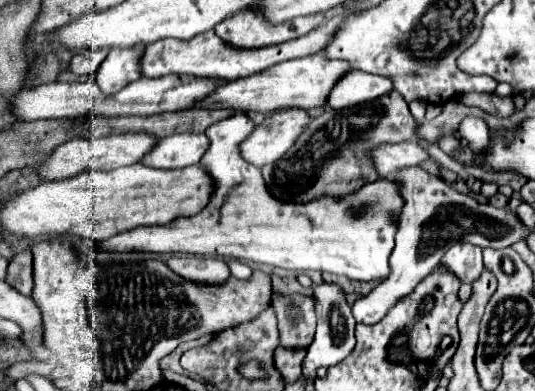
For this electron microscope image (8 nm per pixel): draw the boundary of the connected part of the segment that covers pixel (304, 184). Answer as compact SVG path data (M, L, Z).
M396 90L362 106L346 110L324 110L320 116L310 120L310 126L306 126L306 132L302 132L290 152L262 168L262 176L270 188L270 194L278 196L278 200L318 200L318 196L348 196L350 192L362 188L362 184L370 184L370 180L378 178L372 162L366 158L366 152L372 146L380 142L406 142L412 138L416 138L416 142L434 160L438 160L442 168L482 180L482 170L485 168L460 164L442 152L436 144L426 144L426 140L418 138L418 124L408 110L408 102Z

